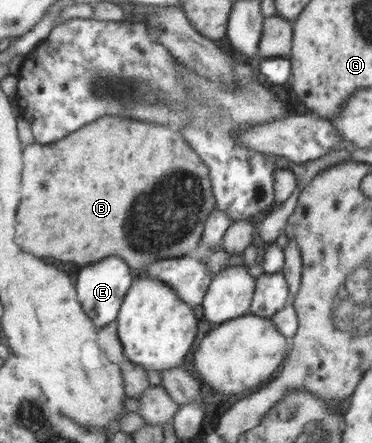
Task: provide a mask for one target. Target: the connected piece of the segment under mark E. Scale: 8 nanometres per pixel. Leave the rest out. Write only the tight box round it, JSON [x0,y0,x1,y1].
[76,256,134,331]

